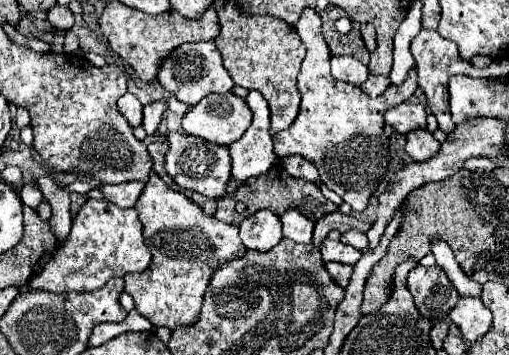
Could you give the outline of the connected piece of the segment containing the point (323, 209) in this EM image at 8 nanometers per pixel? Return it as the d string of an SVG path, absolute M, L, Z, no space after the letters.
M274 166L272 170L268 170L268 174L262 174L262 176L256 176L256 178L248 178L230 198L228 198L228 196L220 198L214 216L216 216L218 220L226 222L226 224L236 224L236 226L238 226L238 224L242 222L242 214L236 212L236 204L238 204L238 202L244 202L244 204L246 204L246 210L242 212L242 214L246 214L246 216L258 212L260 208L268 208L268 210L272 210L276 216L280 216L280 214L282 214L284 210L288 210L288 208L296 208L296 210L300 210L306 218L310 218L312 222L316 222L316 220L320 220L322 216L326 216L326 214L338 210L338 206L332 204L330 200L324 202L324 196L322 196L322 192L320 192L320 188L318 188L316 184L312 184L312 182L308 182L308 180L302 180L302 178L290 176L282 166Z

